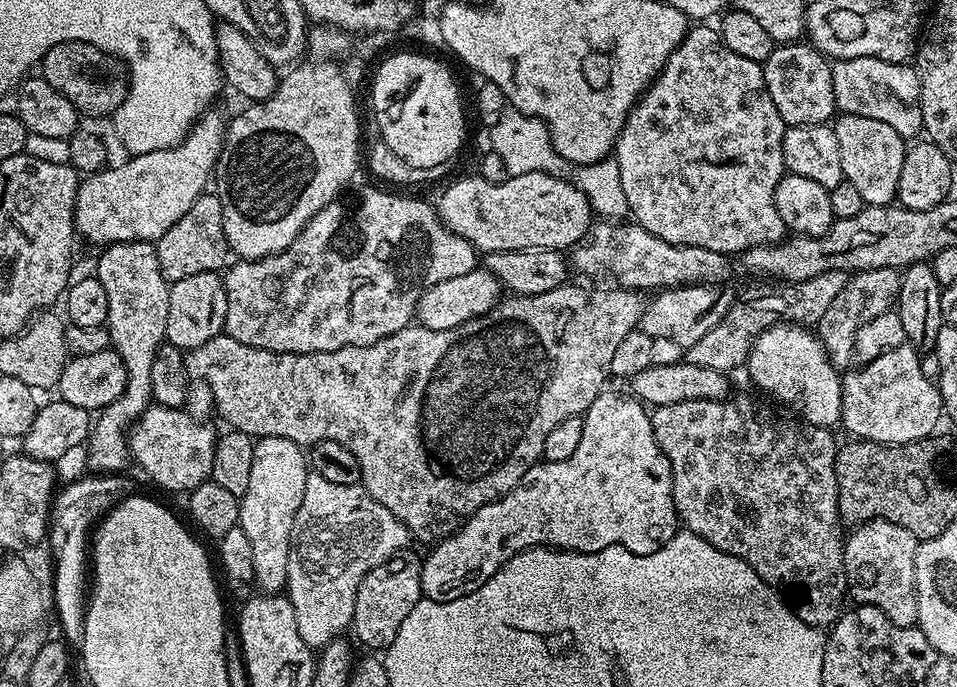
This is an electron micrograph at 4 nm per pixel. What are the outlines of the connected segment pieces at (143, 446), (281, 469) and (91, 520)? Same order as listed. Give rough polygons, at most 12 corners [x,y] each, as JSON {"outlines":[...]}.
{"outlines":[[[149,406],[128,450],[158,487],[193,492],[218,437],[184,408]],[[290,438],[255,441],[240,522],[255,587],[285,591],[309,457]],[[128,474],[63,486],[49,509],[54,604],[63,639],[83,647],[88,539],[135,493]]]}

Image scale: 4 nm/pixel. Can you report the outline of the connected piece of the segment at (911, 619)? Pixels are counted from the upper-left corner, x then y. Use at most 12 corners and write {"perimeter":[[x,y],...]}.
{"perimeter":[[894,522],[844,541],[848,596],[916,624],[917,538]]}

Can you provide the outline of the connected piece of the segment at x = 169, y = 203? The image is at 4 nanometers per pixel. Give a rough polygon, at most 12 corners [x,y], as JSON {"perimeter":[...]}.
{"perimeter":[[225,117],[181,144],[85,175],[76,231],[92,244],[159,240],[200,196]]}

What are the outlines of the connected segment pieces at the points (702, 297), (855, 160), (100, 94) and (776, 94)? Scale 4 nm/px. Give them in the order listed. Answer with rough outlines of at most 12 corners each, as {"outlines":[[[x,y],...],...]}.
{"outlines":[[[728,286],[657,291],[639,331],[682,349],[732,309]],[[862,114],[832,124],[865,205],[896,200],[906,140]],[[77,40],[51,47],[40,74],[86,116],[115,113],[127,67]],[[810,43],[773,47],[766,90],[785,125],[837,115],[832,64]]]}

